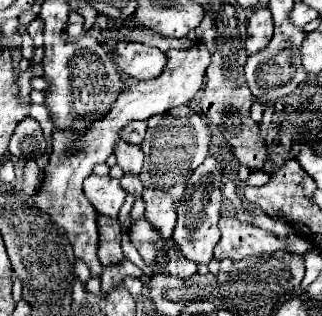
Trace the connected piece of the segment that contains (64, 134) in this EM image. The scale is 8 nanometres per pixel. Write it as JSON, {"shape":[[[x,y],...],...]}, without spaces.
{"shape":[[[194,43],[190,49],[170,49],[166,53],[168,61],[164,71],[150,81],[138,81],[126,85],[110,111],[94,121],[88,129],[84,131],[74,131],[74,129],[54,129],[52,133],[52,153],[50,153],[50,163],[44,169],[44,181],[40,191],[36,193],[36,205],[40,211],[50,213],[54,223],[62,227],[68,233],[68,239],[74,247],[74,255],[82,259],[92,275],[102,273],[102,265],[98,261],[96,249],[98,249],[98,225],[96,225],[96,211],[92,209],[88,197],[82,191],[82,181],[92,175],[92,167],[96,163],[106,163],[108,155],[114,151],[114,143],[120,139],[120,131],[134,119],[150,119],[152,115],[166,113],[172,107],[186,105],[190,103],[196,93],[200,91],[204,83],[204,73],[210,63],[210,53],[204,43]]]}

